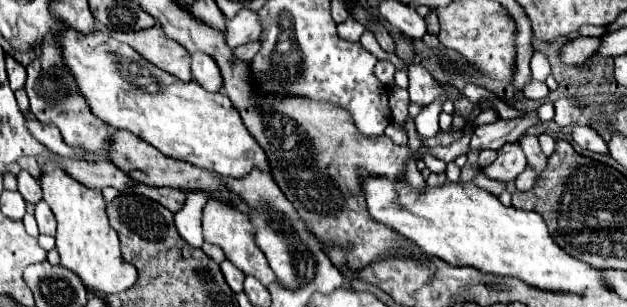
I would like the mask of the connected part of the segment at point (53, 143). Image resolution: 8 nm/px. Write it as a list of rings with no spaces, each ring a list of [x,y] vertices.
[[[27,120],[27,128],[35,136],[35,140],[41,142],[53,154],[59,154],[63,158],[75,158],[77,156],[77,150],[69,148],[61,140],[61,132],[57,132],[57,128],[53,128],[53,124],[41,124],[39,120]]]

